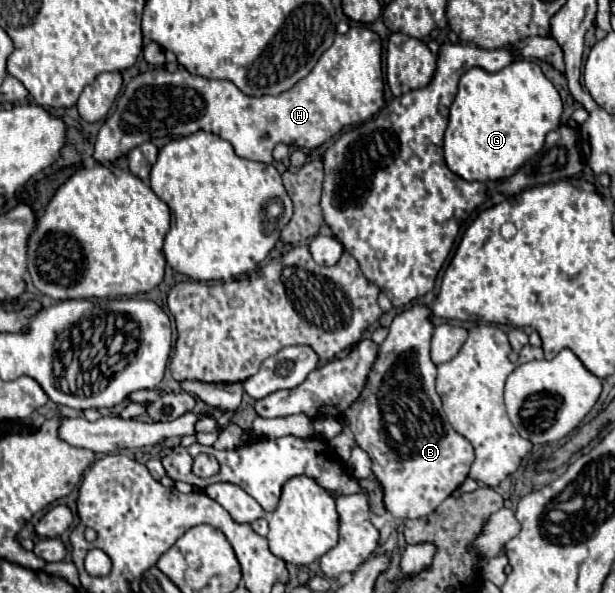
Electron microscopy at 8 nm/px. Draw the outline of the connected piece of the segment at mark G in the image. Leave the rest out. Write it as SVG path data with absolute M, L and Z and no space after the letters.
M517 59L497 73L469 69L453 99L445 131L445 163L465 181L503 181L513 177L539 149L545 135L559 129L563 103L539 65Z

